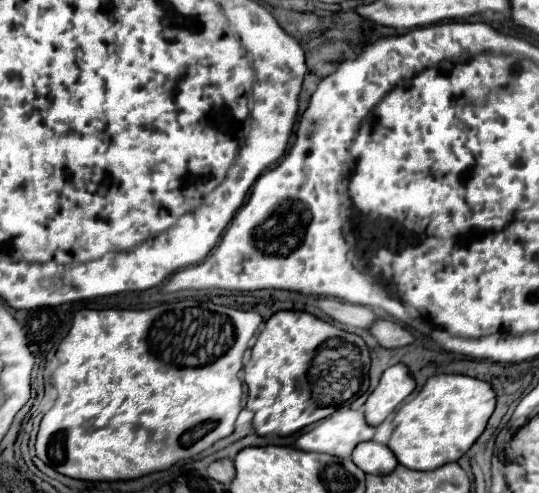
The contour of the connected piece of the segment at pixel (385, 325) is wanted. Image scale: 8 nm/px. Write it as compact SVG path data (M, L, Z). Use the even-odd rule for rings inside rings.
M377 320L369 330L383 348L401 348L415 342L413 332L393 320Z

